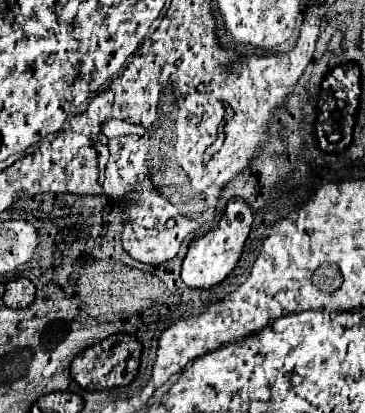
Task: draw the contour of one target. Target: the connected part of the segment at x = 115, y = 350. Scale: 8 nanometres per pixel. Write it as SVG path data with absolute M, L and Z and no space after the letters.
M113 334L107 340L89 346L83 350L73 362L71 362L71 374L73 380L87 390L105 390L105 388L117 388L127 386L133 382L141 358L141 344L131 334Z

